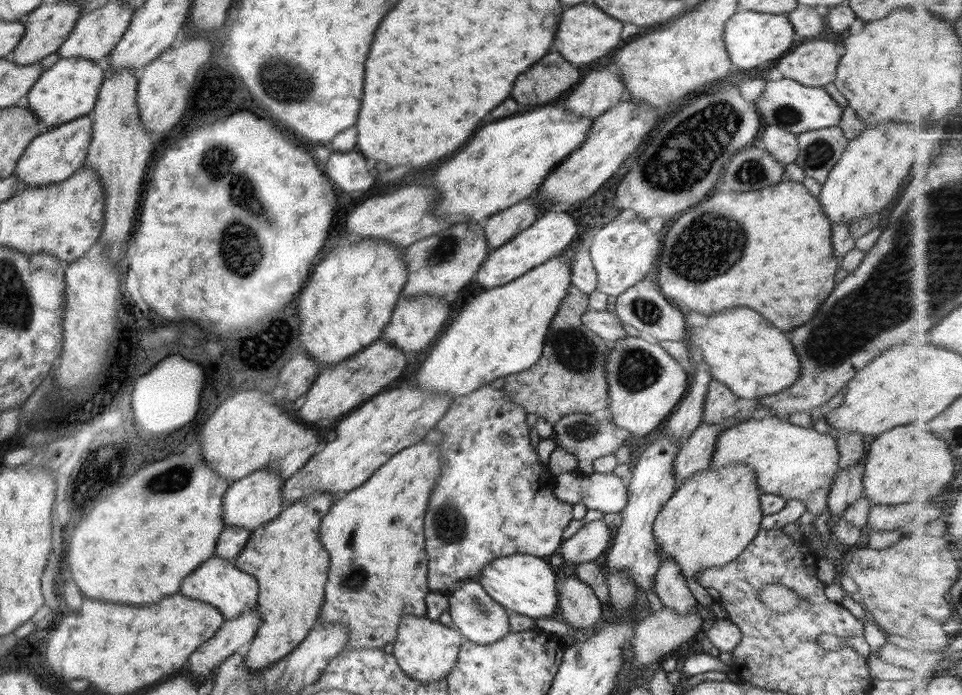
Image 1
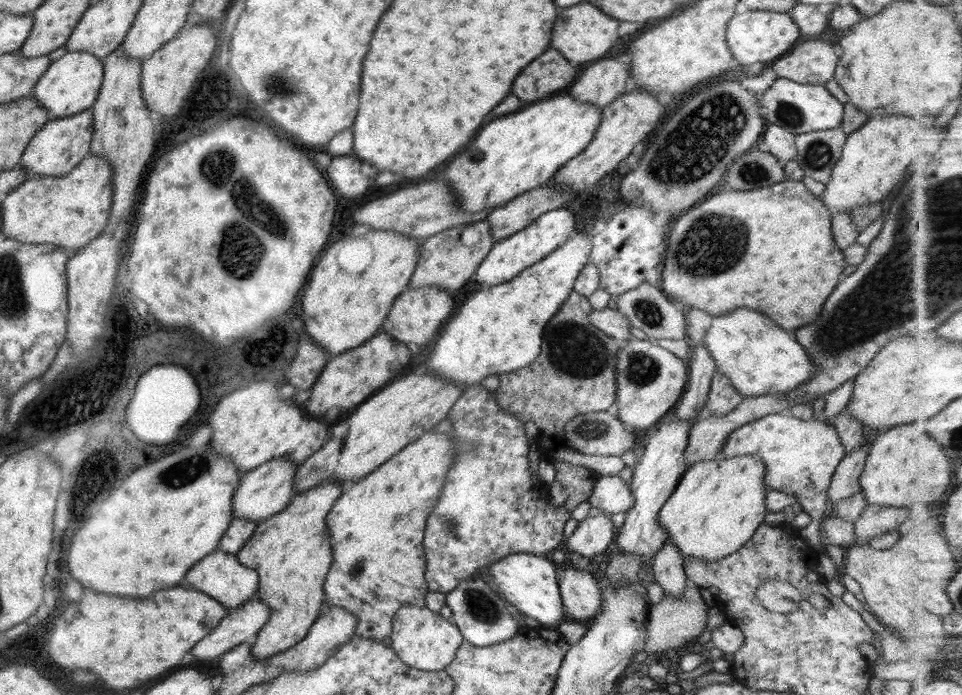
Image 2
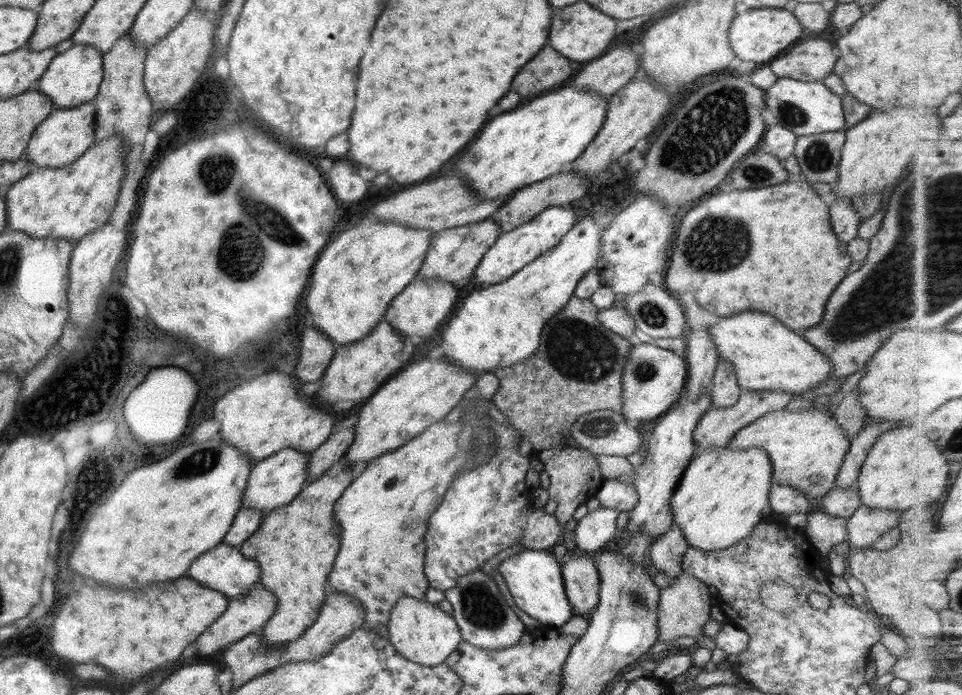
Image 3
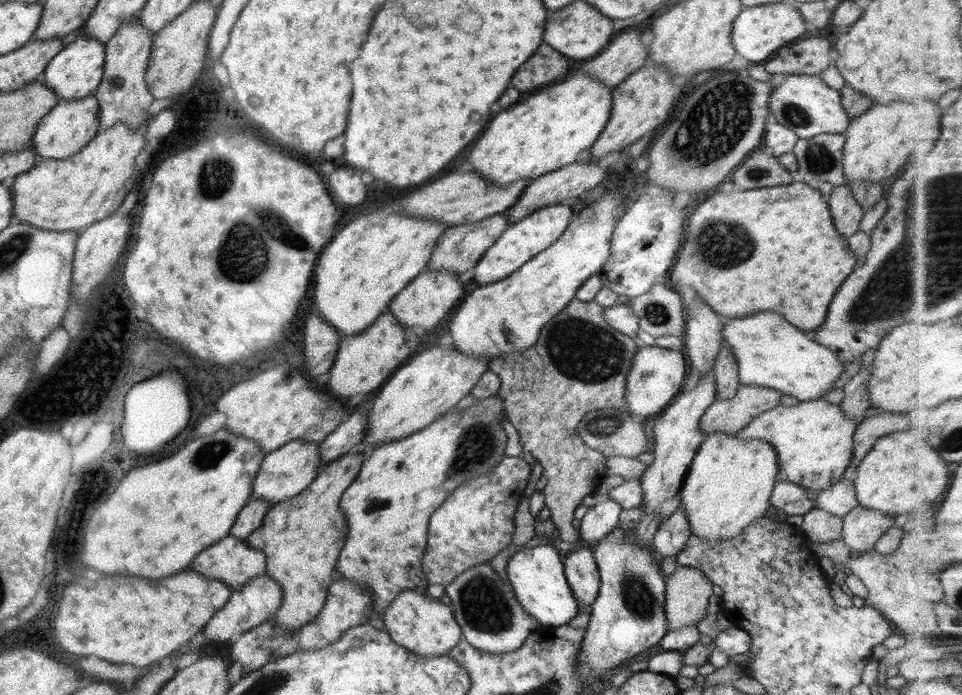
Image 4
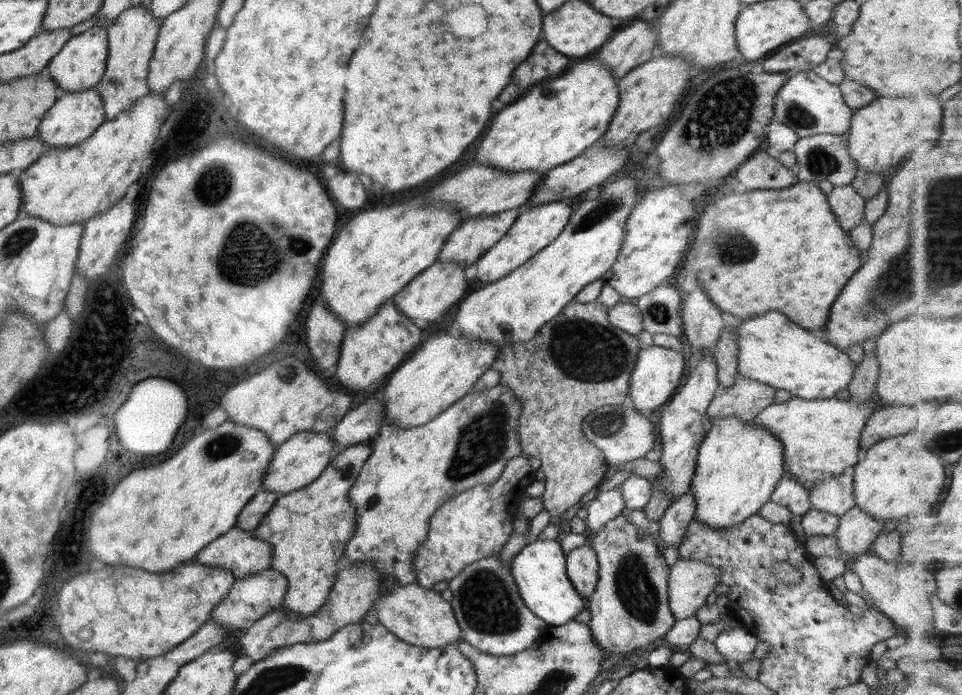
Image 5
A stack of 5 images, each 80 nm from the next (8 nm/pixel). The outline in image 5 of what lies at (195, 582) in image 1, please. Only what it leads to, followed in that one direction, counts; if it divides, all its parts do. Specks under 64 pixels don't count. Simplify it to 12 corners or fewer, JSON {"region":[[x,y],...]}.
{"region":[[234,526],[194,559],[238,579],[268,569],[269,542]]}

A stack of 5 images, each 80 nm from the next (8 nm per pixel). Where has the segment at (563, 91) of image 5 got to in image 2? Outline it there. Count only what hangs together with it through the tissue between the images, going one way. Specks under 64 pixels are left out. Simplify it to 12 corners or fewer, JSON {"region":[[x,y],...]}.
{"region":[[556,93],[496,118],[444,172],[466,213],[551,180],[602,108]]}

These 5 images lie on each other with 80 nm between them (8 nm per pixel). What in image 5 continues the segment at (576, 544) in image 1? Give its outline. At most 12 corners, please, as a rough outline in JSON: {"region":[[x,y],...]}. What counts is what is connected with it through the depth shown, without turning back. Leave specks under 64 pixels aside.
{"region":[[621,484],[597,493],[587,509],[587,536],[625,508]]}

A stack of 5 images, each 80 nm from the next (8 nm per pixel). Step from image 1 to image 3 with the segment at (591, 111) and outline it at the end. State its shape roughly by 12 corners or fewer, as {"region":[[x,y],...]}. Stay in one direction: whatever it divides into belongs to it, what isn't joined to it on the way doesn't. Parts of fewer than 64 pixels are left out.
{"region":[[628,44],[587,62],[569,82],[608,99],[639,68]]}

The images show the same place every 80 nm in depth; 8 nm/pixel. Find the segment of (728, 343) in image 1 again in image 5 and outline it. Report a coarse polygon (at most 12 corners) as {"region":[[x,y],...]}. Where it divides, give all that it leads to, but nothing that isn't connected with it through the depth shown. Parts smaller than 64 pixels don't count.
{"region":[[780,312],[736,328],[737,374],[832,398],[857,369]]}

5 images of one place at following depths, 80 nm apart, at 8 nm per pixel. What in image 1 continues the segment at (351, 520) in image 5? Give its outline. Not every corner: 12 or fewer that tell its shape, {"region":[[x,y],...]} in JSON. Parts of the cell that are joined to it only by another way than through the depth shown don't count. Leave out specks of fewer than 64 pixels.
{"region":[[319,492],[251,531],[234,566],[259,586],[246,669],[317,622],[329,567]]}

